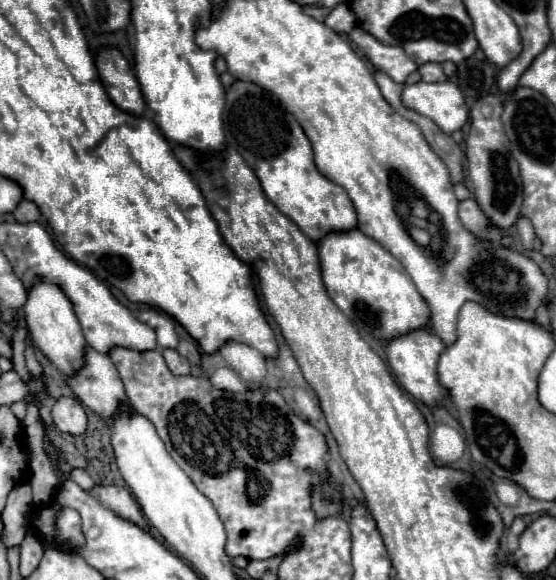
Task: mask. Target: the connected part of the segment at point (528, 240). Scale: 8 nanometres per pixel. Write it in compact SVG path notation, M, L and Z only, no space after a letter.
M520 217L520 225L518 227L518 233L520 233L520 239L522 239L522 245L526 251L532 249L532 243L534 243L534 229L532 229L532 223L526 219L526 217Z

